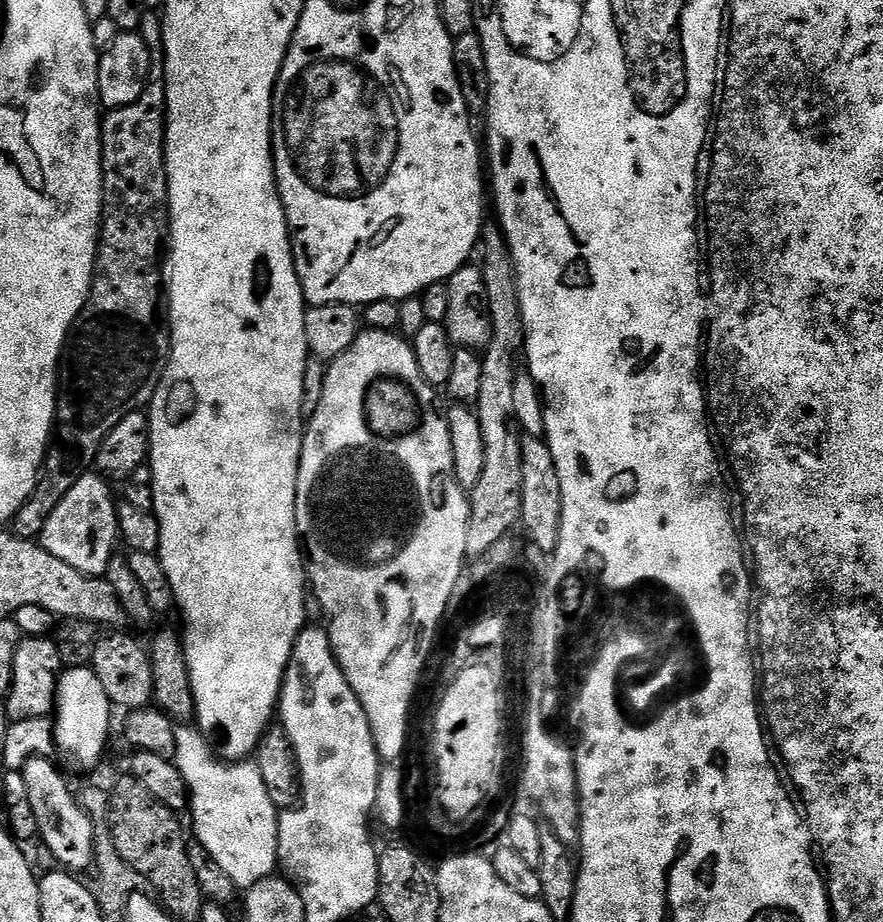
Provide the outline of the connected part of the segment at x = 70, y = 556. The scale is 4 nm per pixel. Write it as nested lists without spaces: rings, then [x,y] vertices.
[[[85,471],[80,475],[62,502],[54,506],[54,514],[46,518],[38,543],[54,554],[54,558],[66,562],[66,566],[74,566],[74,570],[87,576],[104,578],[108,575],[113,556],[118,552],[116,540],[118,544],[120,519],[116,516],[117,501],[112,501],[113,485],[103,475],[92,472]]]

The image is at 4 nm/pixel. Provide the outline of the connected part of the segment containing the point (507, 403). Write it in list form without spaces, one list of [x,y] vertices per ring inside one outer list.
[[[488,226],[483,229],[482,232],[482,252],[484,248],[484,261],[482,261],[482,267],[484,270],[484,277],[486,278],[486,294],[488,295],[488,313],[492,315],[492,340],[488,343],[486,351],[483,353],[483,368],[482,368],[482,382],[481,390],[478,393],[476,401],[474,403],[474,411],[478,418],[480,425],[482,426],[482,440],[486,442],[486,467],[482,469],[482,478],[478,478],[478,486],[474,486],[470,489],[470,507],[472,513],[468,519],[468,533],[466,534],[466,550],[469,557],[475,558],[486,554],[486,550],[490,550],[490,546],[494,546],[494,542],[498,542],[503,536],[509,535],[513,531],[512,527],[517,527],[520,519],[520,511],[522,510],[522,429],[519,424],[516,423],[516,411],[514,410],[514,382],[518,375],[518,369],[516,369],[516,352],[518,353],[524,347],[524,320],[520,316],[520,287],[516,281],[516,264],[512,261],[512,251],[508,248],[508,241],[504,239],[503,232],[499,227]]]

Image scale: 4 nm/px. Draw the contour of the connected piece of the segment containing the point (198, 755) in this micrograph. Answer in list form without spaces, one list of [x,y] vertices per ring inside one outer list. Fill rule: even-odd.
[[[186,722],[176,725],[175,742],[172,761],[189,791],[188,812],[192,814],[195,841],[230,874],[237,889],[253,888],[277,871],[280,825],[278,809],[270,800],[258,764],[219,758],[211,739],[199,727]]]

